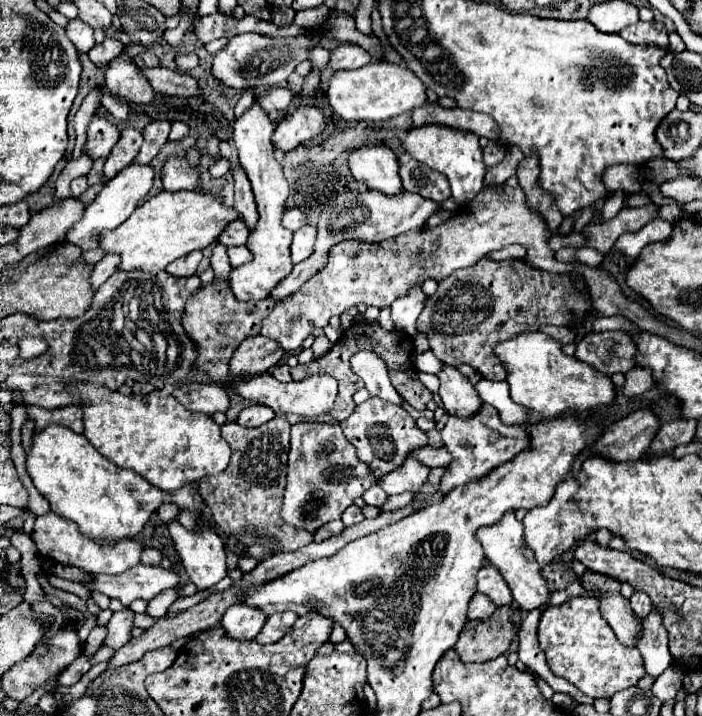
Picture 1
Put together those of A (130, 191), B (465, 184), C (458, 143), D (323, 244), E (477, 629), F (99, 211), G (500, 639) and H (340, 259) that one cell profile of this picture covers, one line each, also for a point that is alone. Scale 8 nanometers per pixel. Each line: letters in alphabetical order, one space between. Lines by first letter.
A F
B C
D
E G
H

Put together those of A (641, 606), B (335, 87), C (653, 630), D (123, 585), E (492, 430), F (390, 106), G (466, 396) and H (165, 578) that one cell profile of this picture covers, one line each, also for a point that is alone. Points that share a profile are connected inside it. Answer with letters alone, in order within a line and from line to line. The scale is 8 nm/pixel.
A
B F
C
D H
E
G

